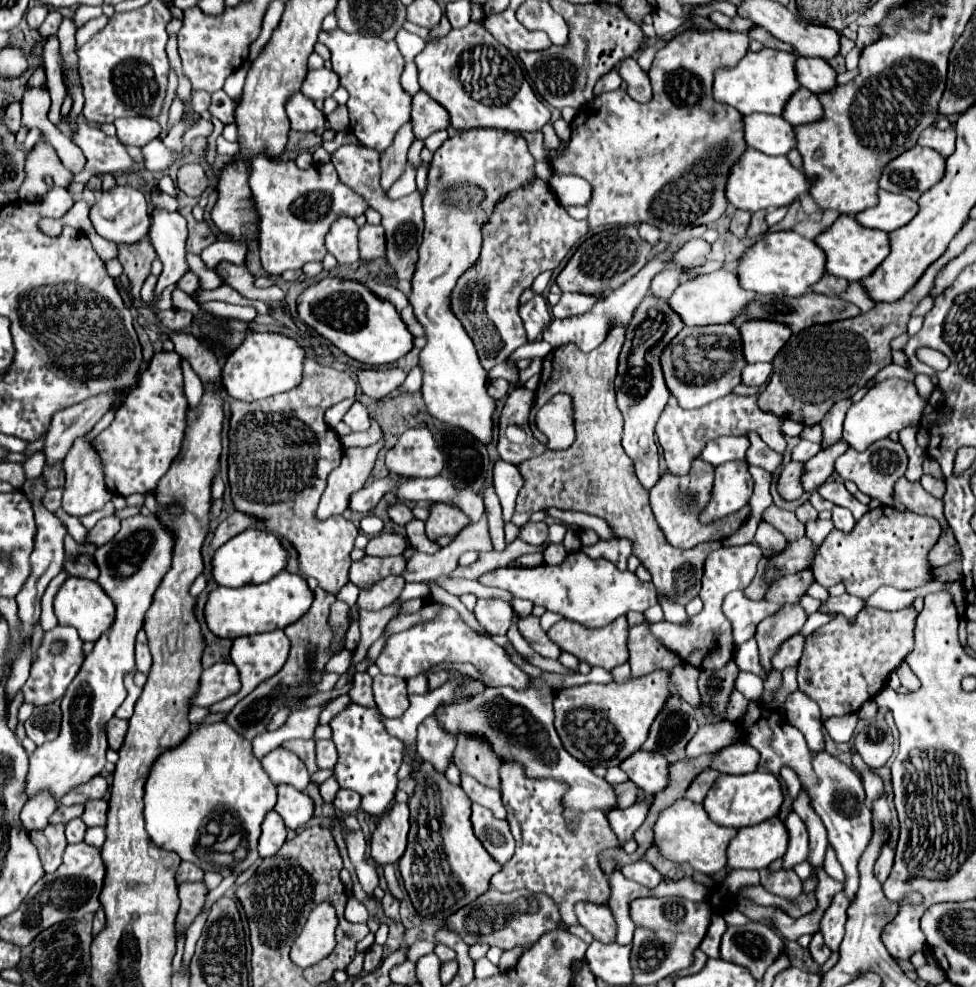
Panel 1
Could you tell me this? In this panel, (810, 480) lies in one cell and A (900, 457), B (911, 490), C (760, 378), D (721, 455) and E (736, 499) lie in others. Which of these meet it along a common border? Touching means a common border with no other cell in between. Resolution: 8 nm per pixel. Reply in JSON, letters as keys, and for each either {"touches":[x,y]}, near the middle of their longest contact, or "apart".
{"A":{"touches":[839,456]},"B":"apart","C":"apart","D":"apart","E":"apart"}

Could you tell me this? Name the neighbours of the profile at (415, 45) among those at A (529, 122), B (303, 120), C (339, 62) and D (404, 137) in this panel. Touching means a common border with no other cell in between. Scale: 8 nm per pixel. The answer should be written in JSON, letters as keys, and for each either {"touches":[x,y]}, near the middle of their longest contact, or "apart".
{"A":{"touches":[421,51]},"B":"apart","C":{"touches":[399,50]},"D":"apart"}

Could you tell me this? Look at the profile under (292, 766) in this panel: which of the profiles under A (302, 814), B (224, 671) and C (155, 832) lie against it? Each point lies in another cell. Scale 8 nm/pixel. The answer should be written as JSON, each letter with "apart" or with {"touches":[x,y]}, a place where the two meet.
{"A":{"touches":[291,786]},"B":"apart","C":{"touches":[267,774]}}

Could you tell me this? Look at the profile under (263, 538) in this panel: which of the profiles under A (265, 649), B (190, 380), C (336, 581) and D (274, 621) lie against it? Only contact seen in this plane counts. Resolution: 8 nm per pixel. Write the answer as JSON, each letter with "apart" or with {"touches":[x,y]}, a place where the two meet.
{"A":"apart","B":"apart","C":{"touches":[271,532]},"D":{"touches":[253,583]}}

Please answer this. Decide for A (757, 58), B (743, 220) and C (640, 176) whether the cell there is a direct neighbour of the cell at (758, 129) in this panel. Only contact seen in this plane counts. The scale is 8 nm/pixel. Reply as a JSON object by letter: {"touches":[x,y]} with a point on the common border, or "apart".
{"A":{"touches":[762,112]},"B":"apart","C":{"touches":[742,133]}}

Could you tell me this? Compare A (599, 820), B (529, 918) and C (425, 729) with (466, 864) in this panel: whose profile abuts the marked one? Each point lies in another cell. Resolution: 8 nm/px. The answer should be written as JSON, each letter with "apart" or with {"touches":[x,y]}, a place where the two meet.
{"A":{"touches":[493,875]},"B":{"touches":[467,904]},"C":{"touches":[433,767]}}

